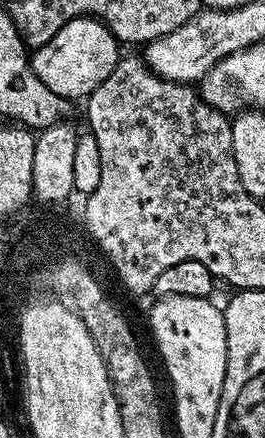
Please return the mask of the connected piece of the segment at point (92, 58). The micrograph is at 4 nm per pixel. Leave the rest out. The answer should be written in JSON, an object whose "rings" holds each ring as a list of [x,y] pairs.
{"rings":[[[74,17],[53,35],[53,39],[49,39],[49,43],[34,50],[29,60],[37,79],[41,79],[49,91],[68,99],[86,99],[102,81],[109,79],[109,71],[113,71],[120,59],[119,49],[120,42],[116,41],[108,25],[93,17]]]}

